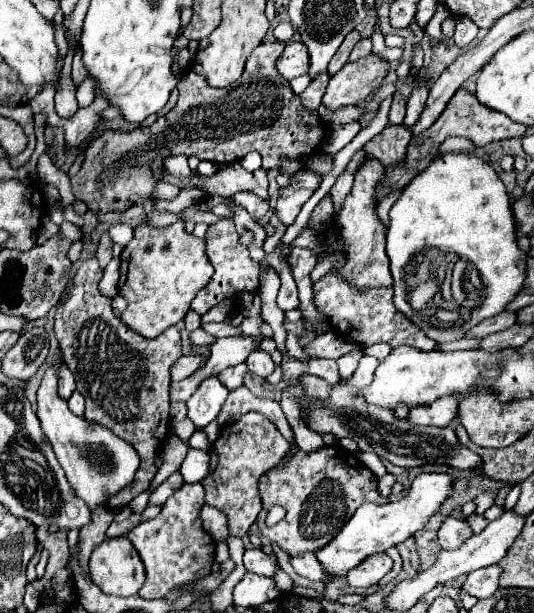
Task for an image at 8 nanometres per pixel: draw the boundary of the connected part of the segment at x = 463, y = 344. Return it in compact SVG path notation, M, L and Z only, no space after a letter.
M460 339L460 341L452 341L452 343L444 343L444 345L438 345L440 351L456 351L456 349L474 349L476 345L480 343L480 339Z

